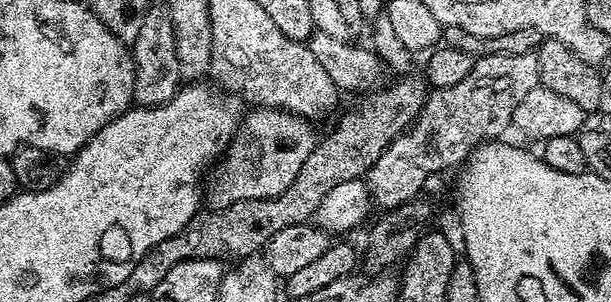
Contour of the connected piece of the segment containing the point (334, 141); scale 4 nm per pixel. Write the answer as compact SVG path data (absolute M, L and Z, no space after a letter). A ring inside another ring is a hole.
M417 74L397 78L389 86L362 95L361 105L354 112L347 113L326 140L325 137L318 139L315 150L311 150L311 158L303 162L303 170L299 170L295 182L291 182L283 194L275 198L235 202L226 208L198 211L179 234L159 242L156 251L165 262L203 258L238 262L247 256L258 255L279 230L312 221L323 198L327 198L339 182L359 180L369 173L379 154L383 154L389 143L416 120L430 94L426 81Z

